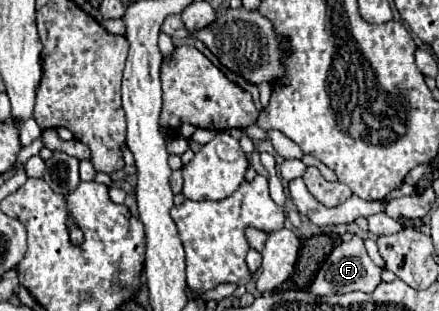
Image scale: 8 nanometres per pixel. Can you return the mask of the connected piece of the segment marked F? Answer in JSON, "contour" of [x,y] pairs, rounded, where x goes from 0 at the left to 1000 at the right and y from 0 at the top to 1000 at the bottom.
{"contour":[[[809,756],[800,775],[772,781],[749,814],[749,826],[727,859],[713,910],[704,916],[704,936],[713,949],[763,949],[763,942],[795,942],[795,936],[831,936],[831,942],[845,942],[845,936],[854,936],[854,923],[863,910],[868,910],[868,865],[836,820],[831,788],[827,788],[827,768]]]}

